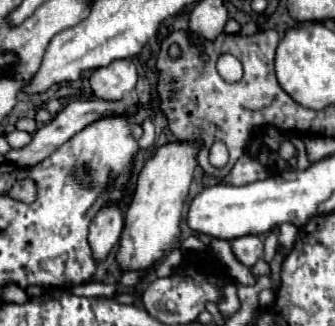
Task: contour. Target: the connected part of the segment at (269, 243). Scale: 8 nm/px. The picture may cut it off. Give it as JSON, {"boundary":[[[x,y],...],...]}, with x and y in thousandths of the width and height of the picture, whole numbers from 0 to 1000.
{"boundary":[[[827,699],[809,712],[809,724],[797,724],[788,739],[785,794],[806,807],[824,779],[827,758]]]}

